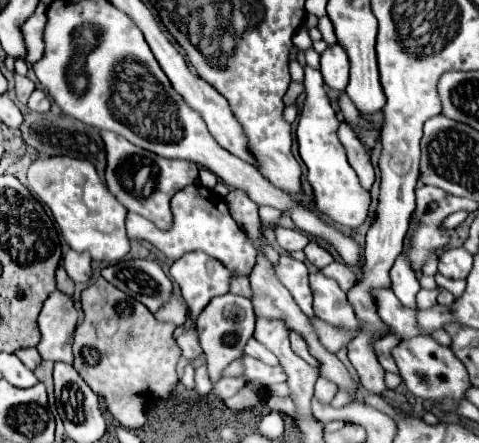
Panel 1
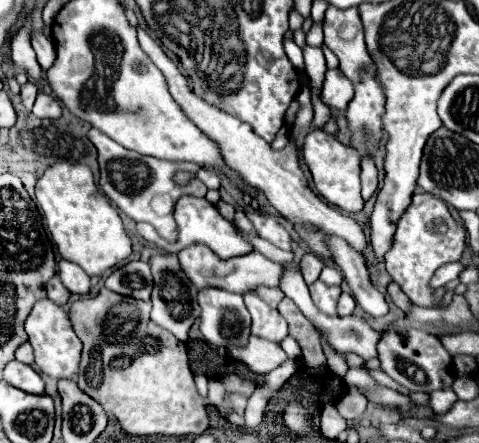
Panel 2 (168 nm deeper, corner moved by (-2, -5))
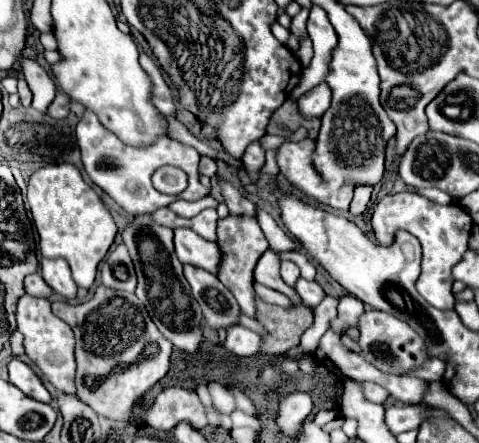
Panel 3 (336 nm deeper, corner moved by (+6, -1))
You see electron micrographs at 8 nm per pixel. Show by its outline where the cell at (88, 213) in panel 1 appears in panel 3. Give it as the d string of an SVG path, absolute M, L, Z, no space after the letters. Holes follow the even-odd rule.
M54 164L36 170L27 184L26 202L40 236L44 258L64 258L78 286L90 290L98 262L114 242L118 228L104 208L98 194L84 182L80 170L72 164Z

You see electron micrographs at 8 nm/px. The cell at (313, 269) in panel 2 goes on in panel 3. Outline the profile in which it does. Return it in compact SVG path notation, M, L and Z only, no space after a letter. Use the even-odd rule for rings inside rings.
M284 262L284 264L280 266L280 276L282 276L282 280L284 280L288 286L294 288L296 280L300 278L300 270L298 270L298 266L296 266L294 262Z

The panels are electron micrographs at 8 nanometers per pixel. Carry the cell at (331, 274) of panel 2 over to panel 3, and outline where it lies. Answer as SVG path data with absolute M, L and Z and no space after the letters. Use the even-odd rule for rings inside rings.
M282 252L282 254L280 254L280 260L282 260L282 262L284 262L284 260L294 262L294 264L302 270L302 278L314 280L316 268L314 268L314 264L312 264L304 254L300 254L300 252Z

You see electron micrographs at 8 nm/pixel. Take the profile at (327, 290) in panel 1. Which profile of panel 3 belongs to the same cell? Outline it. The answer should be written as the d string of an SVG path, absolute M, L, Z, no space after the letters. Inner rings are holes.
M300 278L296 282L296 292L304 300L304 304L310 306L310 308L316 308L324 300L324 296L326 296L318 282L310 282L310 280L304 280L304 278Z

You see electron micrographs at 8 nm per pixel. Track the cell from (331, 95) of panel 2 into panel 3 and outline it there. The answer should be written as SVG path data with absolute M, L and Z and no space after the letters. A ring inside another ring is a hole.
M318 84L298 100L298 112L304 118L320 118L330 106L330 94L328 84Z

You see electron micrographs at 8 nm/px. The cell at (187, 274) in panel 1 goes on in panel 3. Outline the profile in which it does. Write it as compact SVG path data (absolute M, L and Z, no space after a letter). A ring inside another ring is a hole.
M190 228L174 230L174 248L176 248L176 256L182 264L192 264L192 266L204 268L212 274L218 272L218 264L220 264L218 246L214 242L204 240Z

